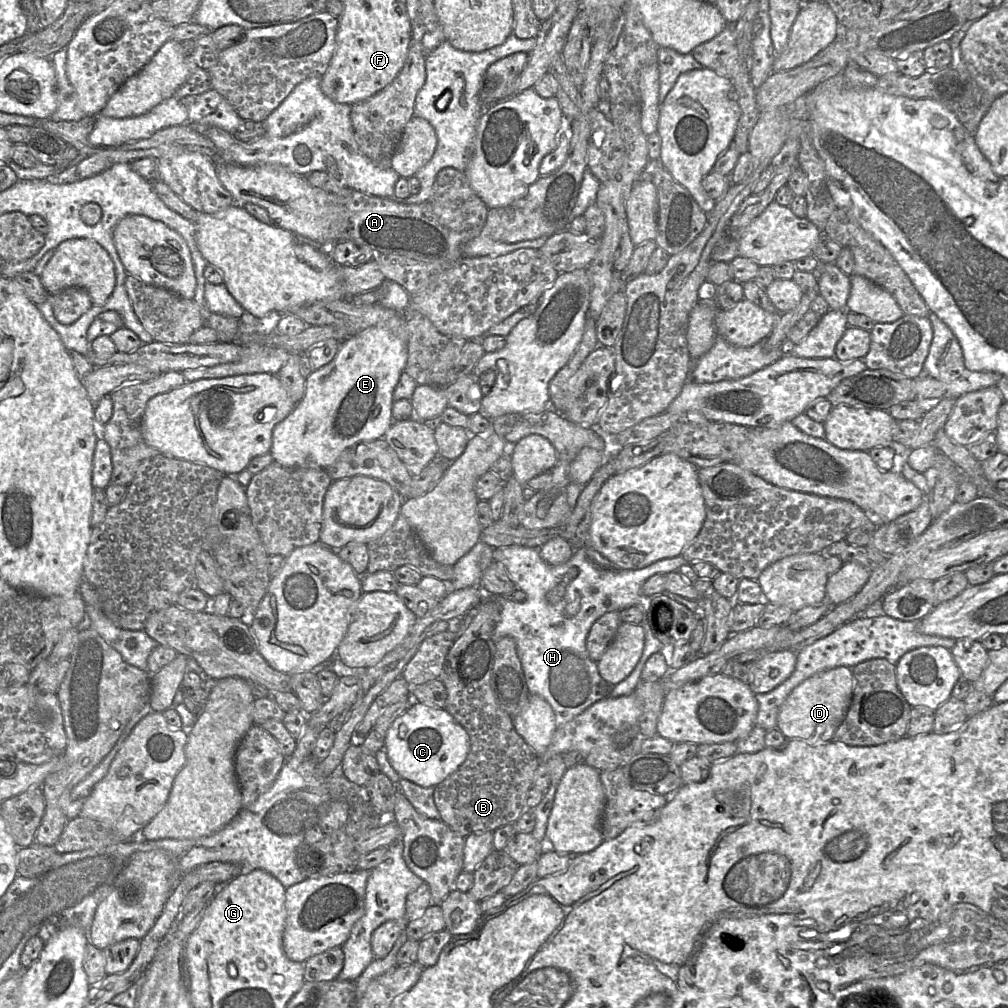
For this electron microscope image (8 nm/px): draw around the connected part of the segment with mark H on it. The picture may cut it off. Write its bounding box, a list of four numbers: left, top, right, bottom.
[449,540,687,728]

